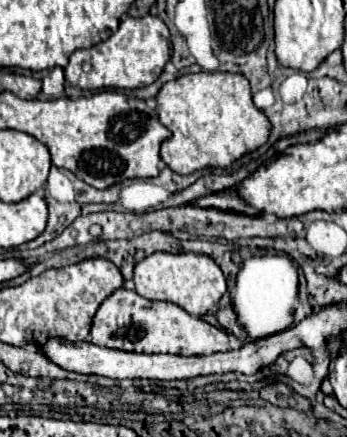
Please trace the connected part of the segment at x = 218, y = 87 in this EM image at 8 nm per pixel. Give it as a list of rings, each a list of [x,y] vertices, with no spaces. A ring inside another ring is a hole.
[[[184,74],[164,84],[156,102],[160,122],[172,132],[172,138],[162,144],[162,160],[178,174],[192,174],[204,168],[230,168],[244,154],[264,146],[272,132],[270,120],[252,102],[248,80],[240,74]]]

